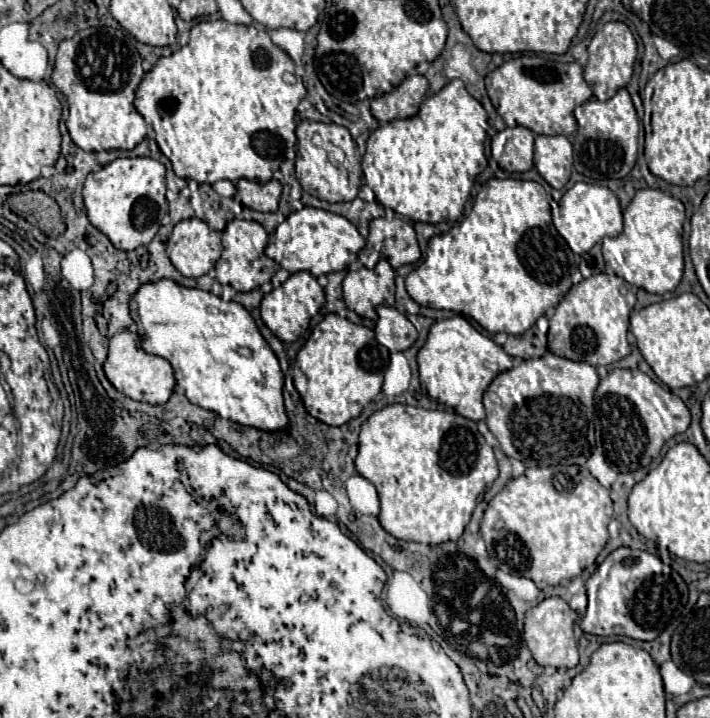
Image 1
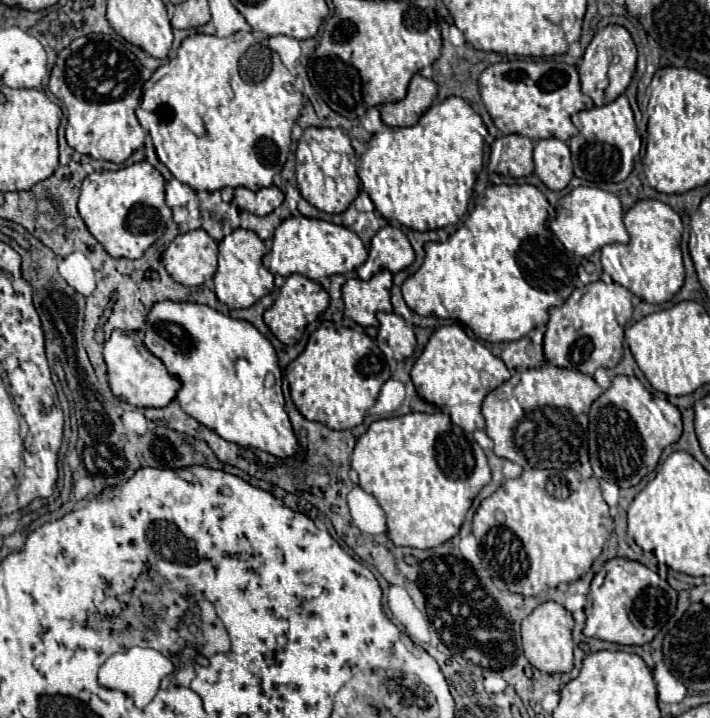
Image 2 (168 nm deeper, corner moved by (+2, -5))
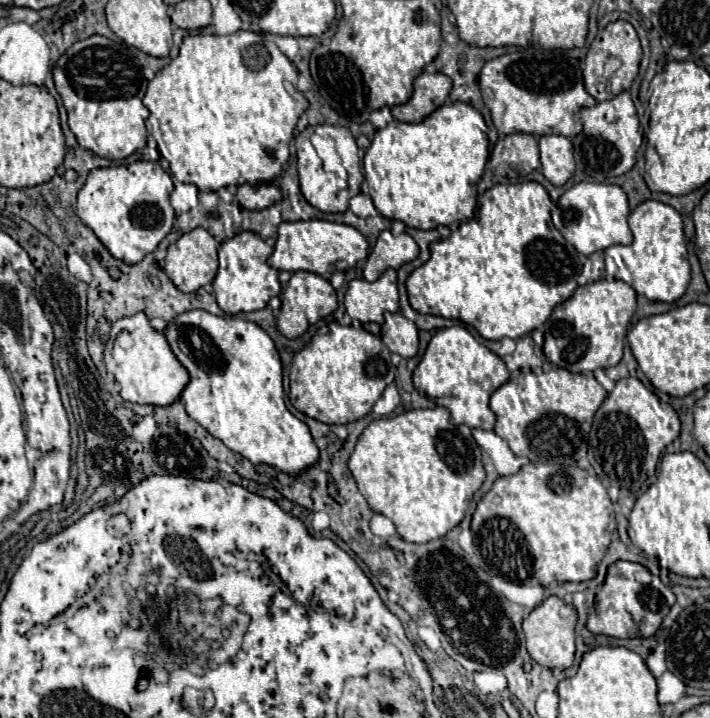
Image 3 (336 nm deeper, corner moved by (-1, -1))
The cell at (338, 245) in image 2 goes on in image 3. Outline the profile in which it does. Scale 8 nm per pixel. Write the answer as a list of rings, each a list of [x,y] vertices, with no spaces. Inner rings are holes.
[[[296,221],[296,223],[282,223],[278,227],[278,239],[268,263],[278,271],[288,273],[310,271],[316,275],[330,275],[334,271],[352,269],[358,261],[364,261],[366,257],[368,257],[368,241],[358,229],[330,221]]]

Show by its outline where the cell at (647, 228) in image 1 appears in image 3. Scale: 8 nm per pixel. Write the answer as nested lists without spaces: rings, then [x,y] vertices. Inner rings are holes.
[[[644,201],[630,213],[628,223],[634,241],[630,245],[614,245],[604,251],[606,275],[628,283],[648,301],[672,303],[680,299],[690,283],[690,263],[680,213],[660,201]]]

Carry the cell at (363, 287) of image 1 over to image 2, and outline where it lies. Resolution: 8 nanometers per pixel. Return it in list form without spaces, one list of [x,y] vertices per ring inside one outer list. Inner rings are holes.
[[[375,273],[369,281],[347,279],[343,285],[345,315],[363,327],[377,325],[377,311],[391,311],[391,273]]]

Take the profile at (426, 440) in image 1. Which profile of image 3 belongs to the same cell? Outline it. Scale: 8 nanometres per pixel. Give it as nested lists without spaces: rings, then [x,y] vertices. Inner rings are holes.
[[[444,407],[410,409],[396,417],[372,421],[358,437],[348,467],[370,509],[374,513],[388,517],[394,523],[398,535],[404,541],[412,543],[426,543],[432,539],[440,539],[448,531],[452,531],[464,519],[464,513],[474,493],[486,479],[480,459],[480,447],[472,439],[470,427],[452,425],[450,413]]]

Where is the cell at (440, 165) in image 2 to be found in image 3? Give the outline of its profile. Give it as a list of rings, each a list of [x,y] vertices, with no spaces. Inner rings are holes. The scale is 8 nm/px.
[[[446,103],[420,123],[400,123],[394,119],[384,129],[378,129],[364,155],[368,195],[372,197],[378,213],[416,229],[434,229],[438,225],[452,225],[472,219],[478,195],[476,185],[488,161],[487,132],[482,115],[468,103]]]

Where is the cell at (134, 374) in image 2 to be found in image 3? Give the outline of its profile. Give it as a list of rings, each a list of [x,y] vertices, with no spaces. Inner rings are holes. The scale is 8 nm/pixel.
[[[144,313],[118,319],[112,325],[110,341],[104,349],[104,365],[106,371],[112,373],[118,381],[120,397],[130,403],[168,407],[180,397],[182,389],[190,381],[188,371],[174,357],[166,337],[150,325]]]

